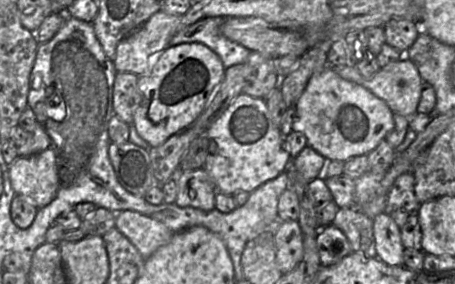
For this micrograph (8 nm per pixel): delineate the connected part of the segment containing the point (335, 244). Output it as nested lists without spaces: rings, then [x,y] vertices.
[[[331,224],[318,231],[316,244],[322,268],[337,265],[353,252],[345,234]]]

